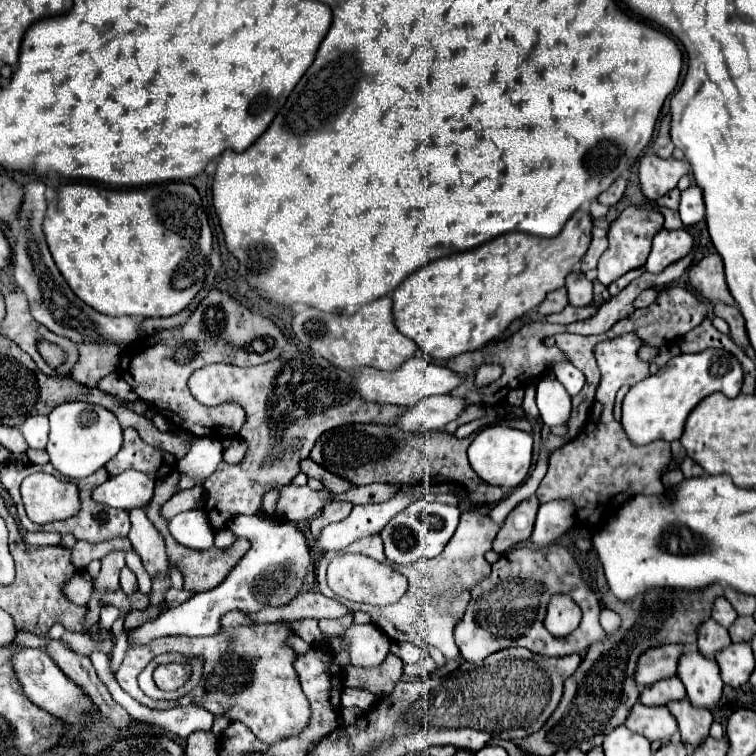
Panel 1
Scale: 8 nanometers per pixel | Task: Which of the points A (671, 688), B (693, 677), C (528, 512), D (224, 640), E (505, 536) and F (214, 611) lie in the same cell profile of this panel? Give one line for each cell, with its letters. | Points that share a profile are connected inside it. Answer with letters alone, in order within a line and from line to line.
A
B
C E
D
F

